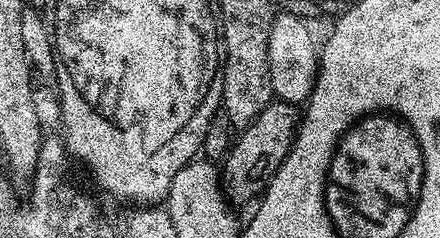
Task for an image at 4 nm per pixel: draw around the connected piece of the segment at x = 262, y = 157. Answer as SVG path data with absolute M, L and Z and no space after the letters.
M275 98L265 106L265 110L261 110L261 114L257 114L257 118L253 118L253 122L249 122L238 133L235 145L228 150L227 157L221 163L221 183L232 205L247 204L251 199L254 201L262 197L267 183L289 154L300 119L296 105Z

